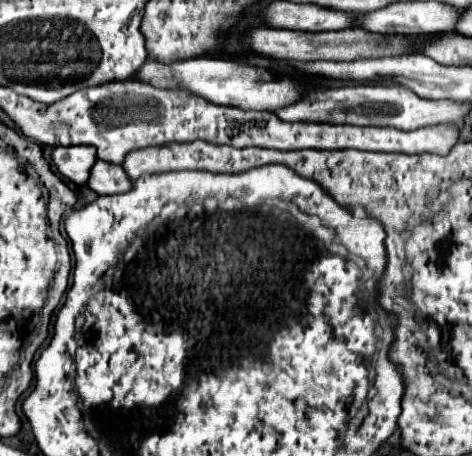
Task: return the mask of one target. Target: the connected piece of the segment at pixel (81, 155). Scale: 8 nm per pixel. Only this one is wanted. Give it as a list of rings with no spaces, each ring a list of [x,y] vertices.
[[[54,147],[52,161],[56,169],[76,185],[84,185],[90,175],[92,163],[96,163],[94,147]]]

